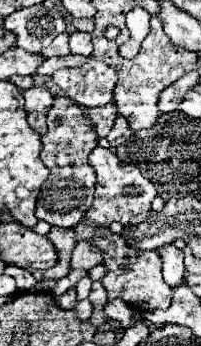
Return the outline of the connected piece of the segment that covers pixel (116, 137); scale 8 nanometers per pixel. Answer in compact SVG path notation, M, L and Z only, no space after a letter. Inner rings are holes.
M118 117L118 119L114 121L114 127L110 129L110 133L108 133L106 139L108 139L110 147L118 147L118 145L122 145L124 141L128 141L130 135L132 135L132 131L130 131L126 119L124 119L124 117Z

